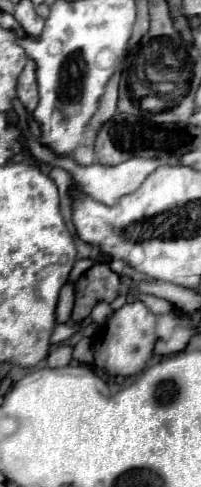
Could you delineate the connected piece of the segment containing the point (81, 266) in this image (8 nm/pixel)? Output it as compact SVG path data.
M79 259L79 261L76 261L68 278L68 283L74 284L91 265L93 265L91 259Z

